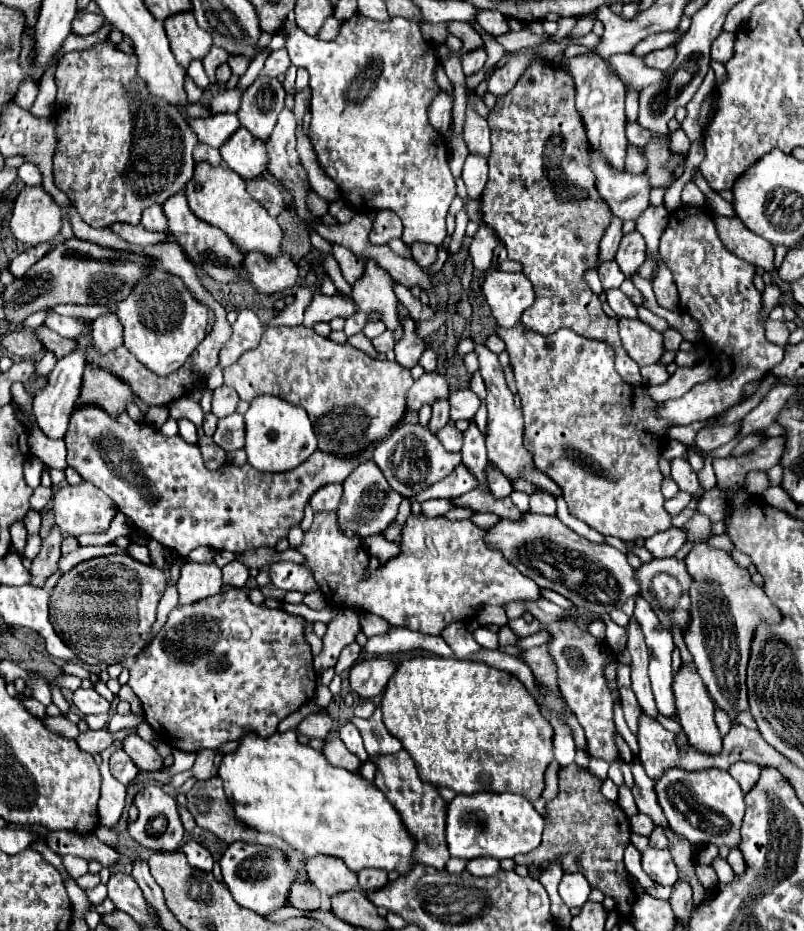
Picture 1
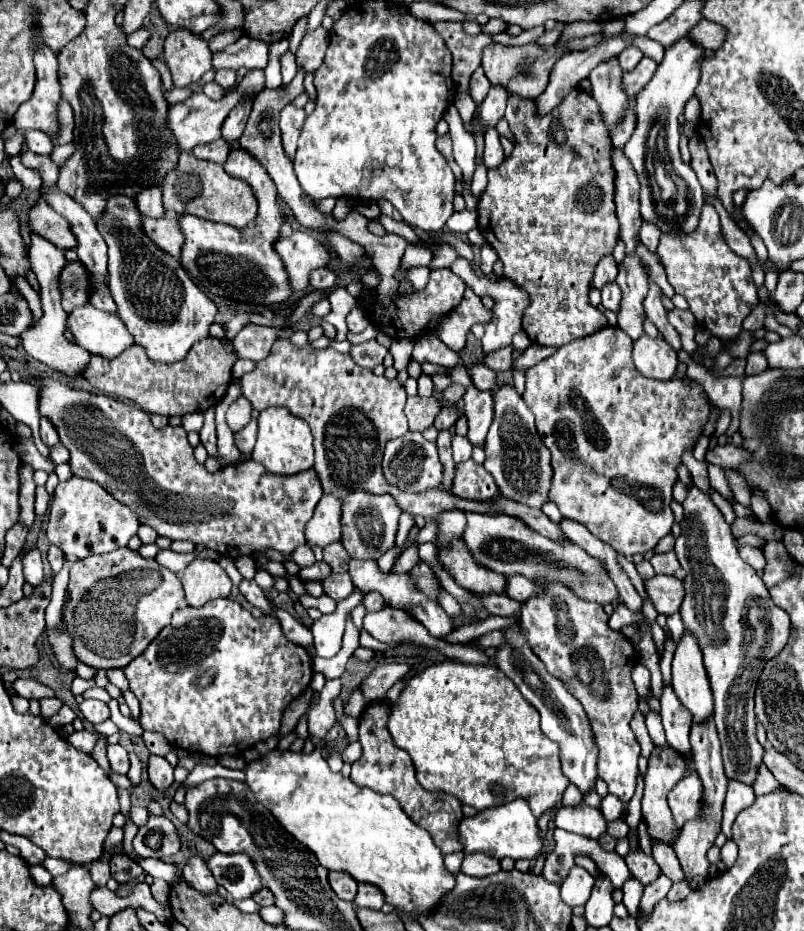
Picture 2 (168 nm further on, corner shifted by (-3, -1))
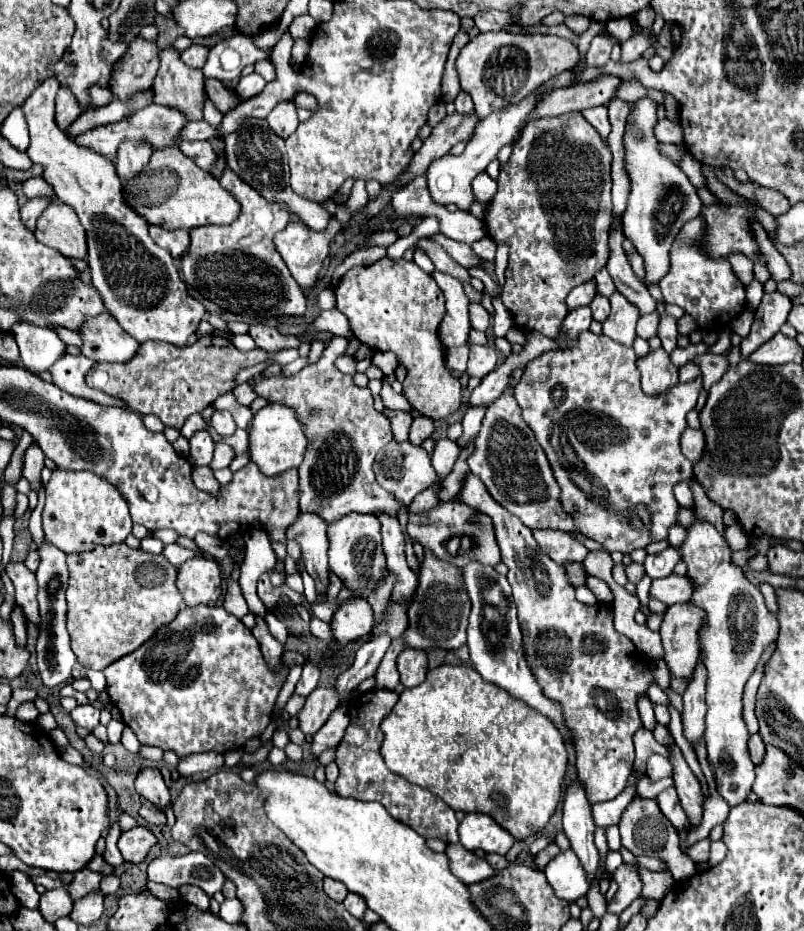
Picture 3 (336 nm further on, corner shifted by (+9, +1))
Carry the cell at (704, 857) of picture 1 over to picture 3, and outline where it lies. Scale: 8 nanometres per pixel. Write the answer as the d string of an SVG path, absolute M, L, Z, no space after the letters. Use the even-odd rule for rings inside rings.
M709 839L695 843L695 845L689 849L687 855L689 855L695 863L703 863L703 861L707 861L707 859L709 859Z

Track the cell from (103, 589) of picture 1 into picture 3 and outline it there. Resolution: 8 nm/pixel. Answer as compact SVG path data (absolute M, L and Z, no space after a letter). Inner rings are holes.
M117 543L67 555L67 567L71 573L67 589L67 631L77 661L87 669L103 671L113 661L133 653L159 627L169 625L183 607L183 597L175 585L177 567L163 555Z

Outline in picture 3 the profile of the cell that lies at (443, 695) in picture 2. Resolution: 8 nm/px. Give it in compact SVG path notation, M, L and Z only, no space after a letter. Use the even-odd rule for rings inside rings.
M441 665L441 667L429 669L427 679L421 685L417 685L413 689L405 689L401 693L401 697L399 697L397 705L393 707L393 711L389 713L389 717L383 719L381 729L385 733L385 741L381 745L381 755L383 755L383 761L387 763L387 769L391 769L391 773L399 773L409 783L415 783L415 785L435 793L453 811L487 813L487 815L495 817L495 821L499 821L499 825L503 825L503 829L507 829L515 837L515 841L525 841L525 839L537 835L539 831L543 831L561 801L561 787L563 787L563 781L567 775L567 763L569 763L561 733L555 729L555 725L551 725L551 721L547 721L547 717L539 717L539 713L531 713L531 709L527 709L527 705L523 705L523 701L515 701L515 697L511 697L505 689L499 689L497 685L483 681L483 677L479 677L479 673L475 673L475 669L471 669L471 667Z

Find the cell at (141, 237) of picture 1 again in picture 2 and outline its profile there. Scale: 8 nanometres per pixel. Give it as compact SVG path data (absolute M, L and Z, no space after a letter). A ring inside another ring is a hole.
M165 215L161 219L141 217L141 227L145 235L167 255L179 259L181 245L183 245L183 233L175 221L173 215Z

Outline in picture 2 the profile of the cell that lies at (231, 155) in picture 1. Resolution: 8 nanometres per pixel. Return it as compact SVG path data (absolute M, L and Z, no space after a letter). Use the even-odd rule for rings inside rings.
M235 147L229 153L227 163L223 167L225 171L231 171L231 175L251 185L259 201L259 217L247 229L235 229L221 223L207 223L205 219L199 219L195 215L177 215L177 223L185 235L181 251L183 269L205 291L219 297L263 307L285 301L291 297L291 287L283 263L273 251L273 243L279 239L279 225L285 221L277 199L275 183L271 183L271 177L263 171L263 167L259 167L259 163L251 159L251 155L245 155L241 147Z

